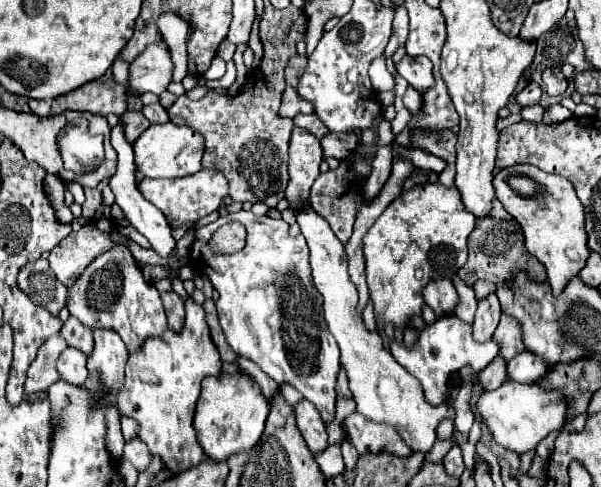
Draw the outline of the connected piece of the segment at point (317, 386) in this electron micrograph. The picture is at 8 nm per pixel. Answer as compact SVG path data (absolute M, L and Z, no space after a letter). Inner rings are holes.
M250 211L224 213L214 223L196 229L190 267L206 275L220 293L216 301L218 317L234 353L258 363L276 383L288 383L298 389L304 399L314 403L324 425L328 425L334 419L334 383L340 371L340 351L334 351L334 337L322 313L322 297L314 289L306 239L288 235L288 227L282 219L256 217ZM236 219L248 229L246 247L228 257L212 255L208 249L212 233Z

